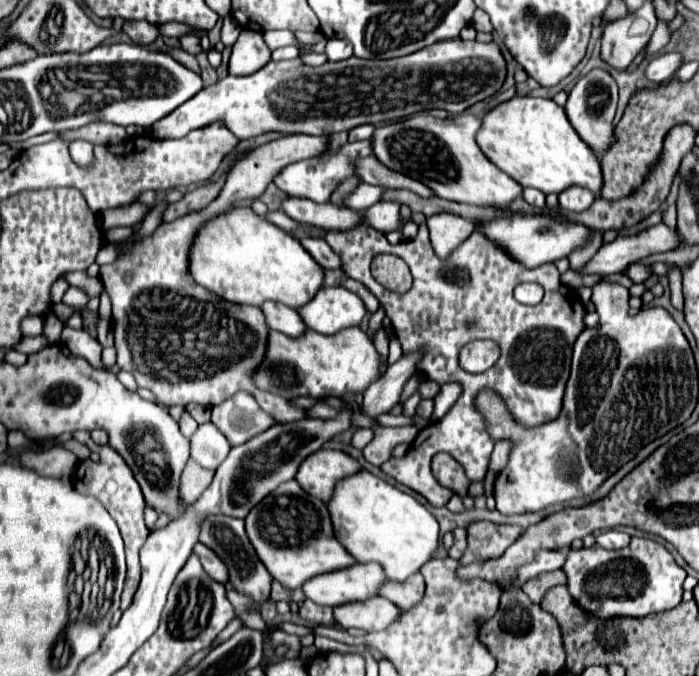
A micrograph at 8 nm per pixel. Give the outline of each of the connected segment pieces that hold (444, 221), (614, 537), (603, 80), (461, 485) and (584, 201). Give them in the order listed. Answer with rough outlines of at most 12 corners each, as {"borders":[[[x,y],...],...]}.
{"borders":[[[449,212],[427,218],[431,244],[447,258],[473,232],[473,222]],[[607,530],[597,544],[607,550],[625,548],[631,536],[621,530]],[[591,70],[565,106],[597,156],[611,148],[617,84]],[[439,452],[431,470],[439,484],[467,496],[469,480],[455,458]],[[567,188],[559,204],[571,212],[587,210],[595,194]]]}

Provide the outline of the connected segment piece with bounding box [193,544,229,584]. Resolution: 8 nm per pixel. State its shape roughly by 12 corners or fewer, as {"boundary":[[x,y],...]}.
{"boundary":[[195,544],[205,572],[221,584],[227,580],[227,566],[211,548]]}

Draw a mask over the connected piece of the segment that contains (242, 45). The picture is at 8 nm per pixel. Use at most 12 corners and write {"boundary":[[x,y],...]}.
{"boundary":[[243,28],[229,74],[247,76],[271,60],[261,32]]}

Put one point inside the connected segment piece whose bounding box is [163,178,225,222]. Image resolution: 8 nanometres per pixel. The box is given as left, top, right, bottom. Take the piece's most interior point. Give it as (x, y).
(200, 198)

